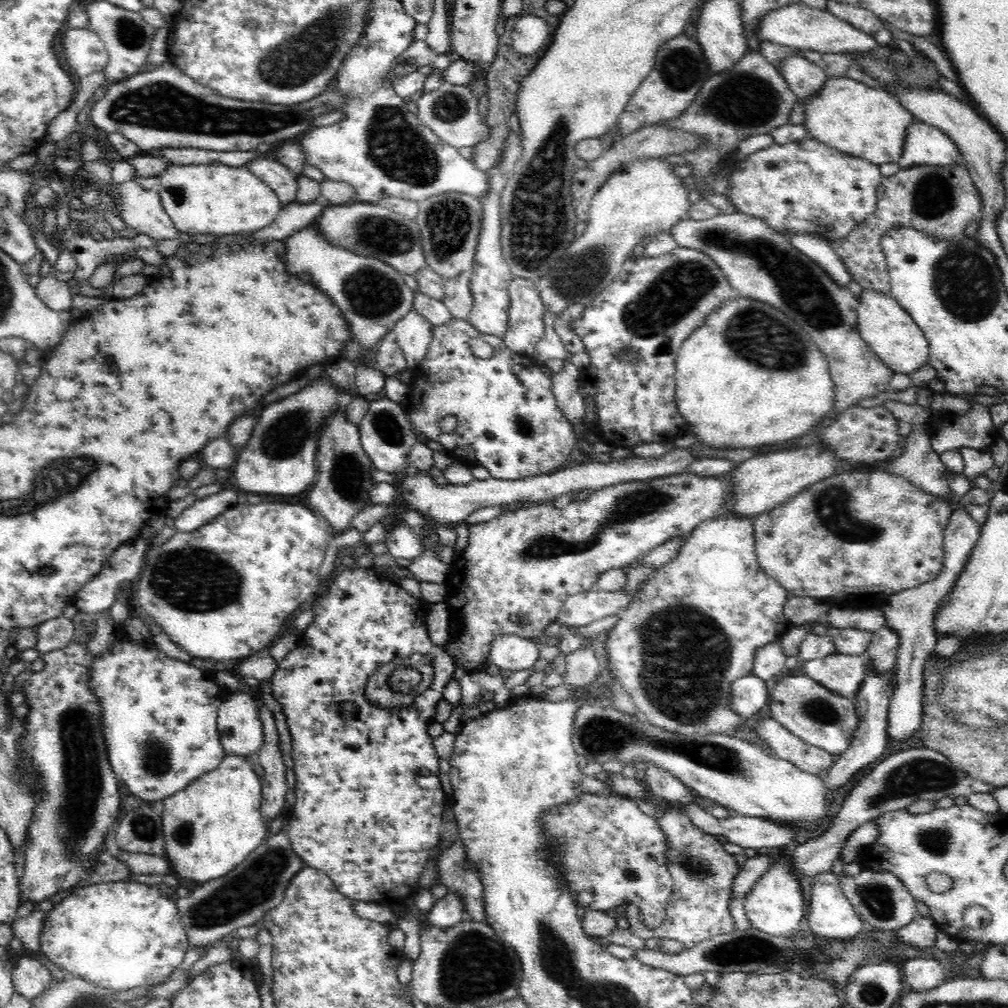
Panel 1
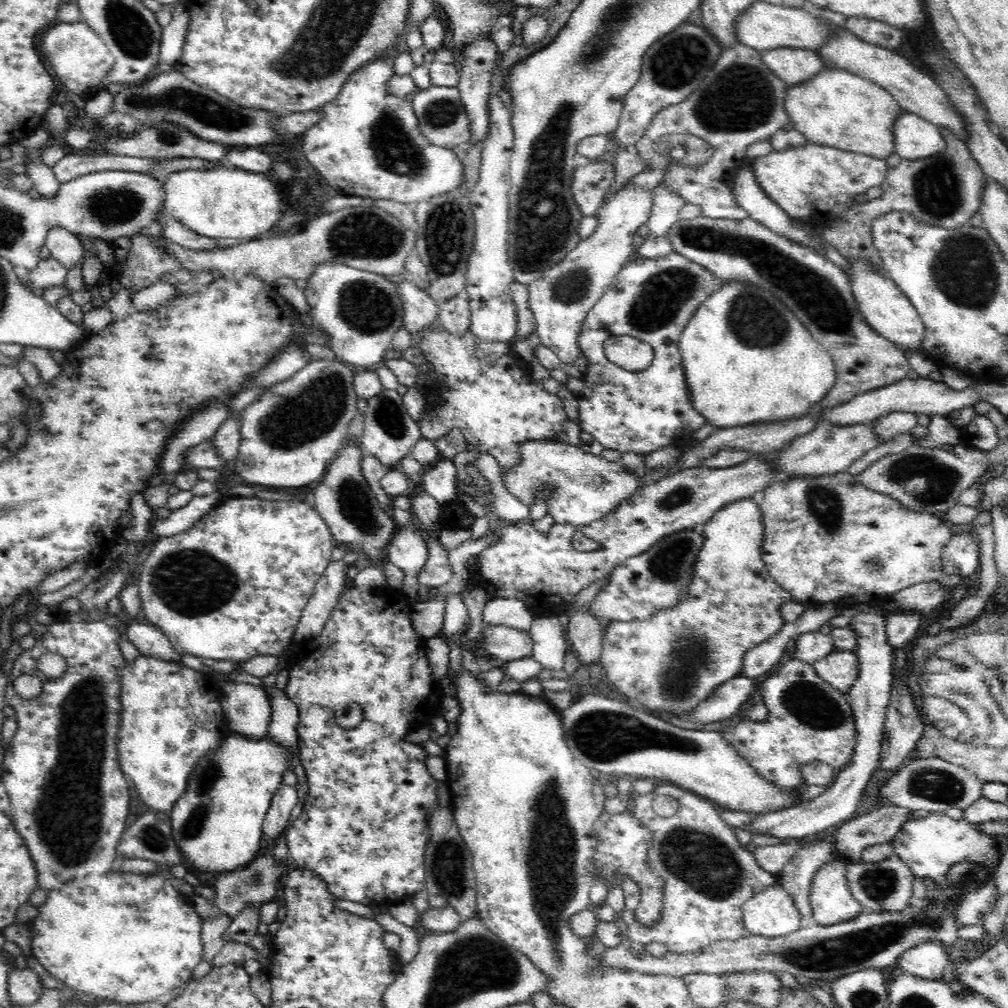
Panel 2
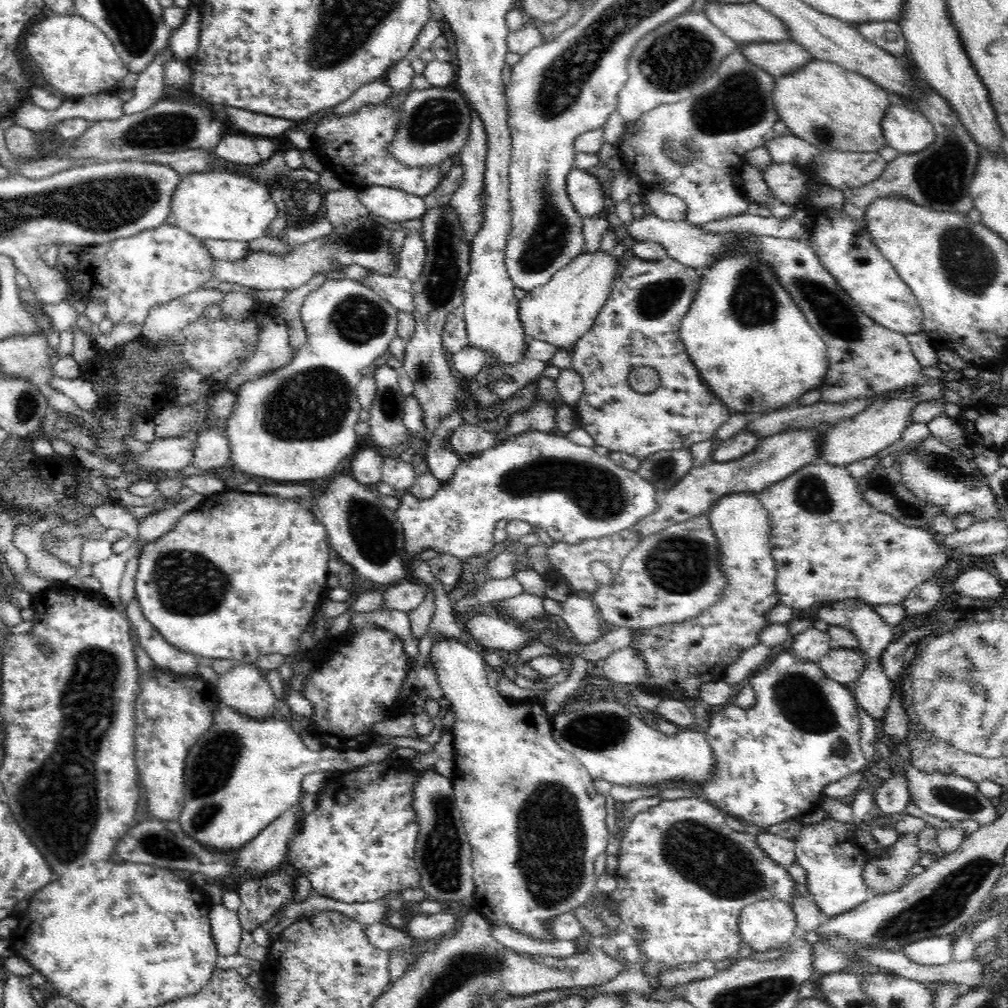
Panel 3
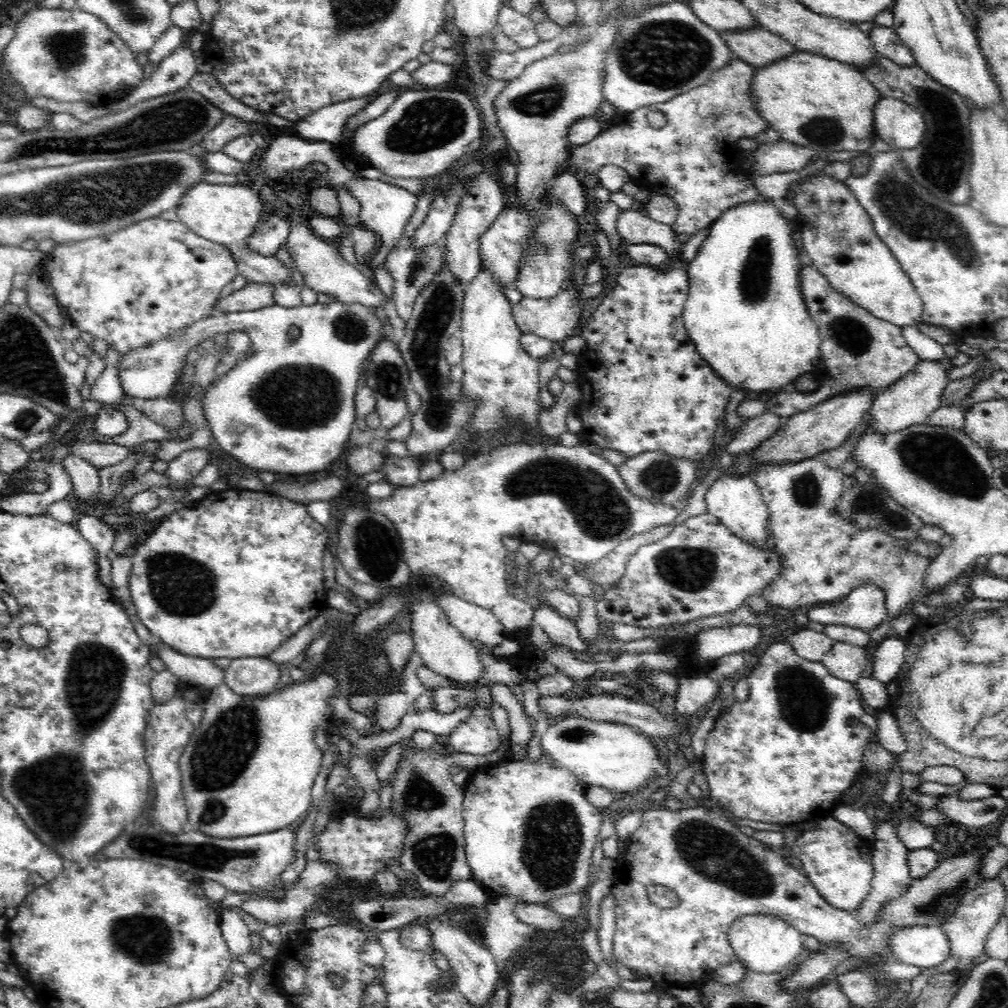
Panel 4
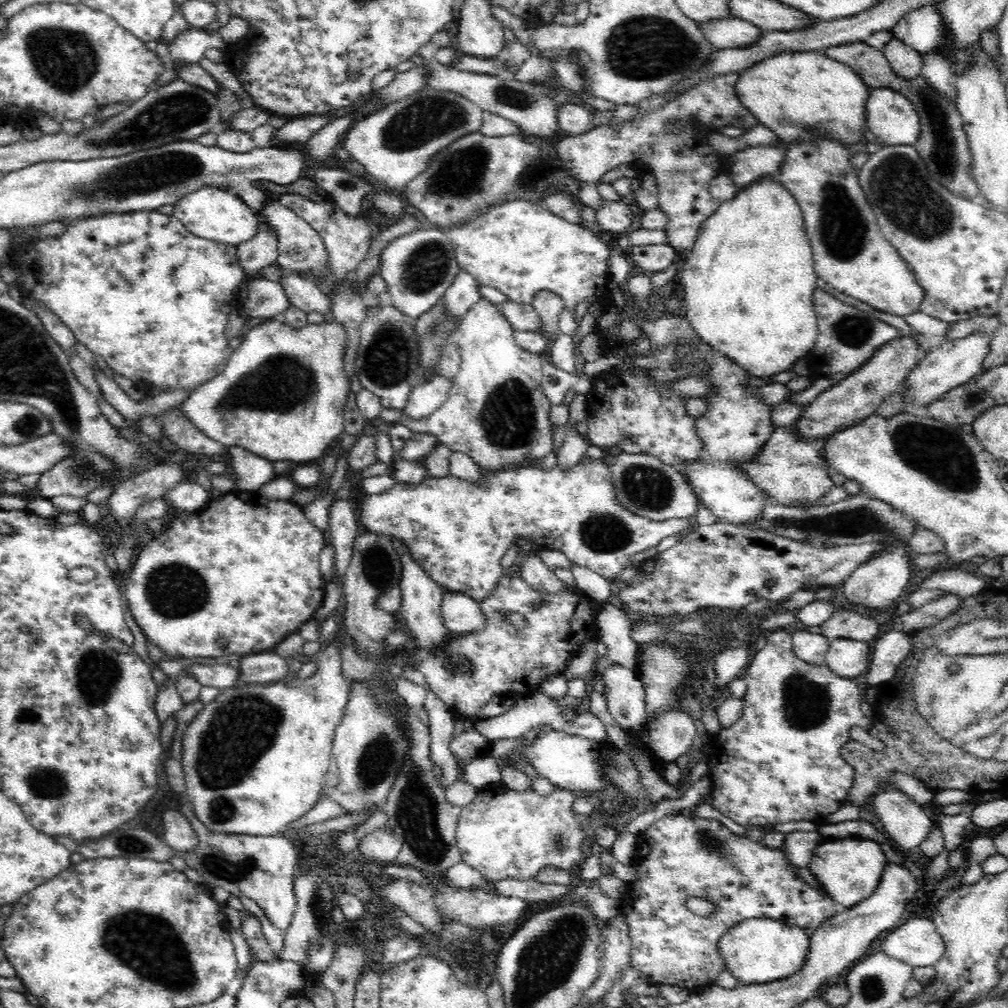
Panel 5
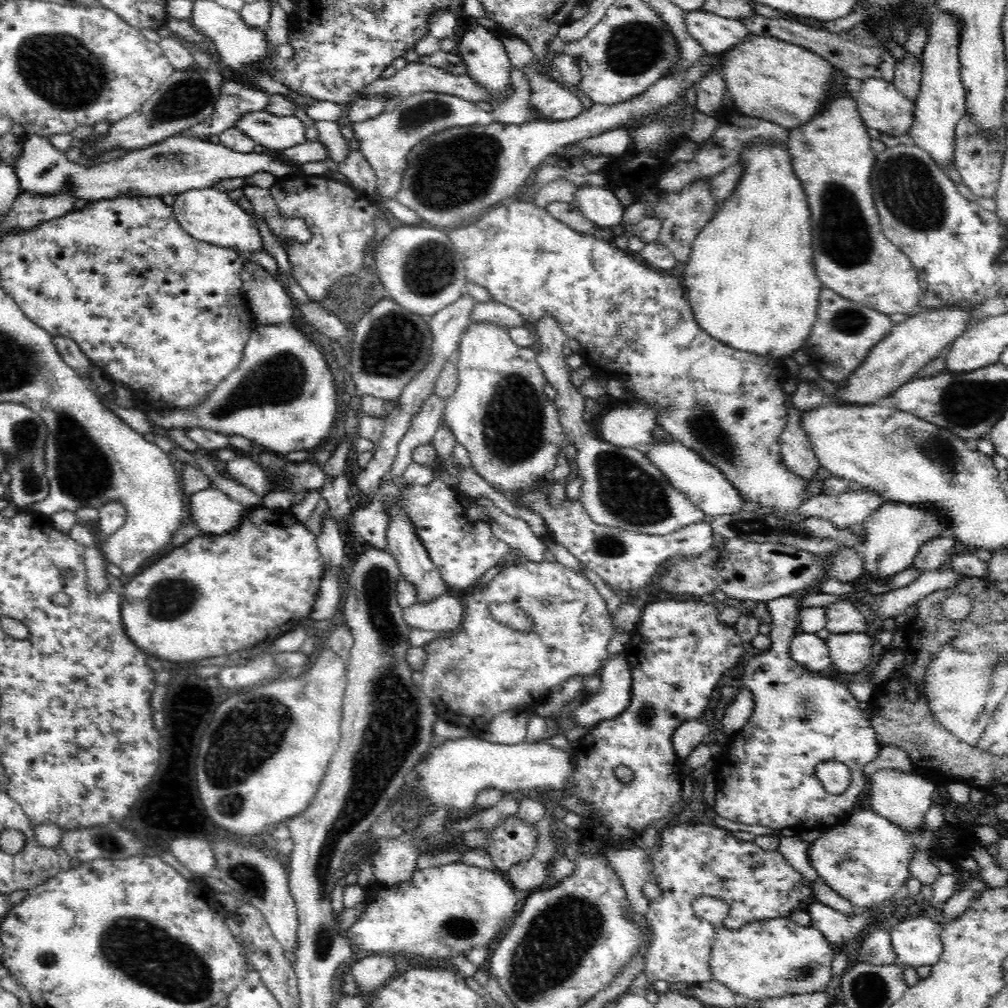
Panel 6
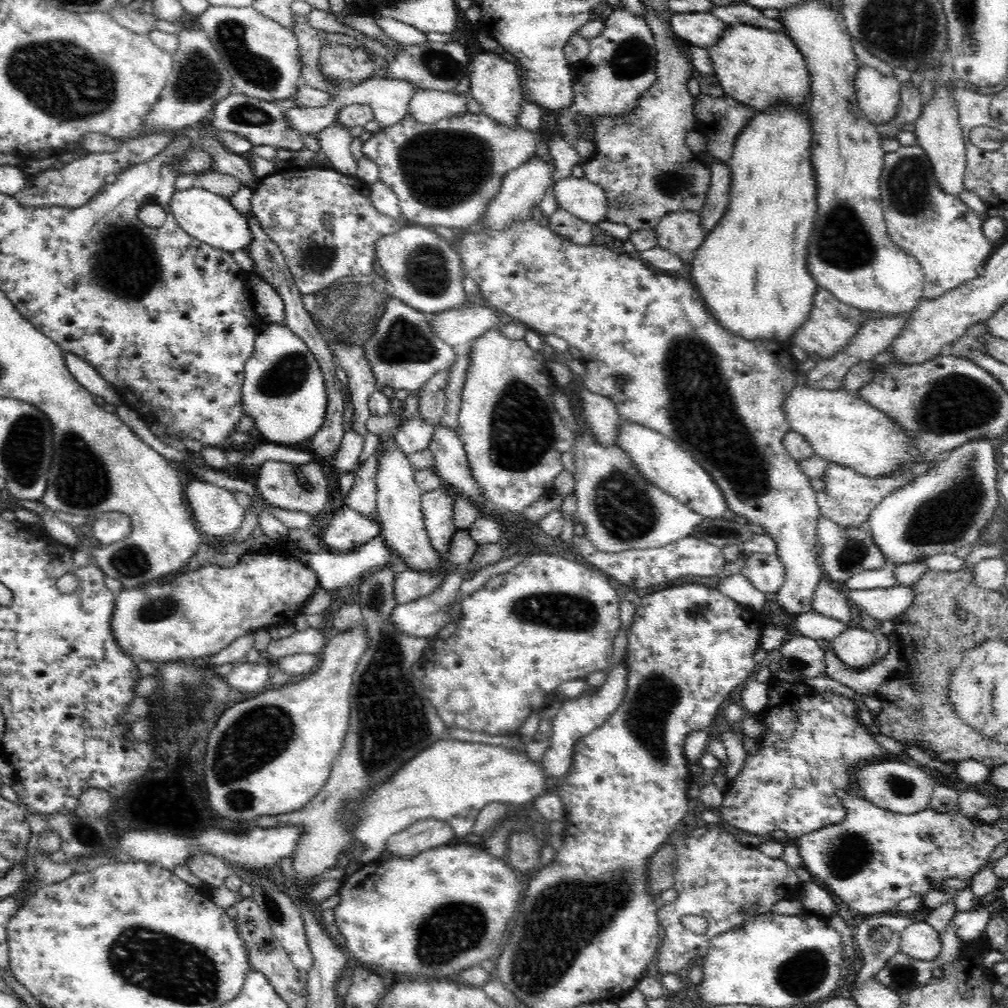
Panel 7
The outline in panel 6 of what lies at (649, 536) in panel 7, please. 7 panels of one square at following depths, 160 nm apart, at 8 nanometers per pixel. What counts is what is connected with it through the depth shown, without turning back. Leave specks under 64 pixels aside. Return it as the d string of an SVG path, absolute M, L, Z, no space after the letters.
M546 314L533 327L536 333L536 359L541 366L547 382L556 390L554 400L559 413L559 422L567 441L574 445L576 457L573 464L575 475L582 479L580 503L587 510L588 516L602 526L655 534L656 536L676 532L688 524L707 520L705 512L694 506L688 498L676 491L664 473L650 463L650 459L641 451L634 448L621 448L608 442L599 441L598 436L590 430L584 412L586 412L586 398L598 400L606 395L605 385L598 378L587 378L584 384L576 388L570 381L571 369L566 363L563 348L568 340L557 320Z

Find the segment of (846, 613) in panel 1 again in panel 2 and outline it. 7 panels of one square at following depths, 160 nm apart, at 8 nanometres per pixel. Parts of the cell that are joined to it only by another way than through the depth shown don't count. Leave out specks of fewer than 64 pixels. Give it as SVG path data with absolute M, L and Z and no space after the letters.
M858 612L856 615L852 615L849 627L857 634L854 653L859 658L859 675L848 692L850 700L852 700L849 705L852 707L856 721L856 746L854 746L852 762L838 771L836 780L826 787L820 796L796 803L787 809L758 814L750 826L742 828L751 835L769 834L791 842L795 838L804 838L810 834L816 837L833 831L839 824L856 816L856 808L860 806L864 788L868 786L874 770L881 766L880 755L884 738L884 723L886 722L887 708L891 702L894 680L894 651L892 645L888 645L884 616Z

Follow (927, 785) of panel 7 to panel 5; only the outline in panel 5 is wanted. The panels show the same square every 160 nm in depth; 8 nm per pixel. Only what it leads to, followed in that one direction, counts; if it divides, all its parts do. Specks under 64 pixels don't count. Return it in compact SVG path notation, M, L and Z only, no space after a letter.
M884 788L874 794L870 801L877 819L902 848L916 851L934 826L932 818L926 814L921 804L904 794L902 789Z

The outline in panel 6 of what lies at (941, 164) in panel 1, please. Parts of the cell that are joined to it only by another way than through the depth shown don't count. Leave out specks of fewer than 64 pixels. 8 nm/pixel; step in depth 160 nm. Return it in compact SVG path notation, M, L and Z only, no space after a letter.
M866 78L856 84L856 108L868 128L876 128L880 133L907 140L907 132L912 126L915 101L906 98L893 82L880 78Z

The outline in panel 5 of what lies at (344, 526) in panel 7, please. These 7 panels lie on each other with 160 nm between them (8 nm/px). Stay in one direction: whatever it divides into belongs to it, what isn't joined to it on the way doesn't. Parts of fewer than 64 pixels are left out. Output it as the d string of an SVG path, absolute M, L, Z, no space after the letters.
M584 456L583 460L572 470L560 469L558 466L552 470L545 470L541 466L541 463L538 463L531 466L514 467L511 470L489 472L488 475L485 475L484 483L470 483L456 476L451 476L450 474L445 478L428 477L420 483L406 484L397 482L395 486L392 486L390 490L383 494L368 495L366 497L364 502L362 502L362 509L360 510L360 522L362 522L364 528L370 532L375 532L380 536L399 538L404 542L404 545L409 548L409 554L414 558L414 561L418 562L434 581L452 593L464 593L470 596L474 601L478 601L479 604L493 593L498 581L509 572L502 568L500 562L502 558L506 556L506 552L508 552L510 545L513 544L513 540L516 537L536 541L536 544L540 545L540 548L558 550L577 566L584 566L596 572L596 574L600 574L600 576L603 576L606 580L612 581L616 580L616 574L620 574L620 572L629 566L629 559L632 559L634 555L650 551L651 548L658 546L658 544L660 544L664 538L668 538L668 536L678 534L681 538L692 530L692 524L690 524L690 520L686 518L668 518L668 520L662 520L662 522L660 522L644 518L643 516L636 516L628 512L616 501L616 491L614 491L614 487L612 487L612 475L608 467L606 467L604 460L599 459L593 462L586 456Z

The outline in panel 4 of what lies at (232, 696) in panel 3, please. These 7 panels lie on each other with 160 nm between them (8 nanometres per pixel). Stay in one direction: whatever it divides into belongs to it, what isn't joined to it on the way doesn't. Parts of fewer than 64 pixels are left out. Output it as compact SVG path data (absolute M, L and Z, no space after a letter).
M268 656L232 659L224 682L237 696L260 697L276 689L280 668Z

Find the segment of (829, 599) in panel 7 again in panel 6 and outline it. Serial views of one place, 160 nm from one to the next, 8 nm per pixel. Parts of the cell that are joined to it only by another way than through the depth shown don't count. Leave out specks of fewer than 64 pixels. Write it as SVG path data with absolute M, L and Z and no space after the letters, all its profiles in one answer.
M849 601L828 604L825 606L825 616L825 629L830 633L866 633L868 630L868 620Z

